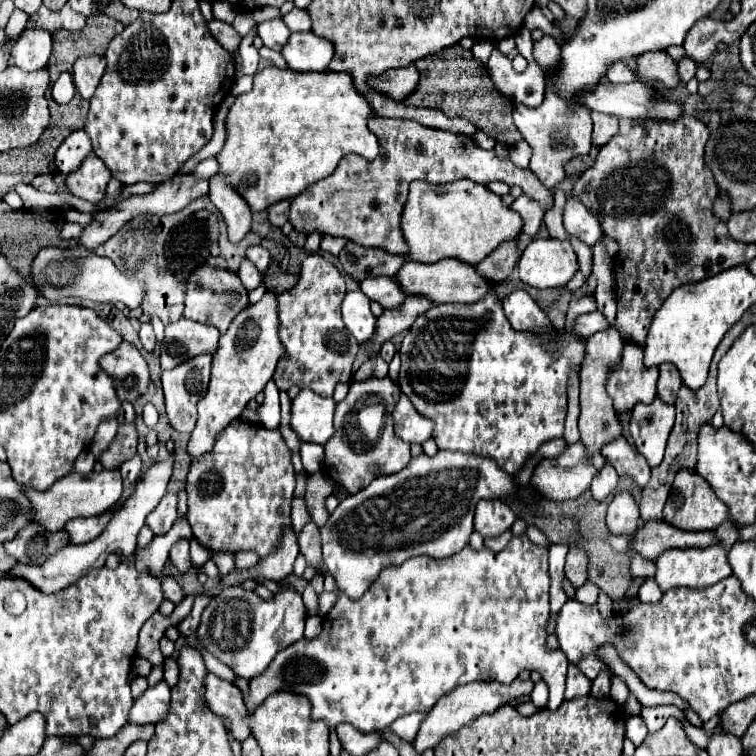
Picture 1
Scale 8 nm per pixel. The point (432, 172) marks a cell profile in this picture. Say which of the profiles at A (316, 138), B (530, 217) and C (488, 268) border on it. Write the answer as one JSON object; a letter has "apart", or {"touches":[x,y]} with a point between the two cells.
{"A":{"touches":[347,154]},"B":{"touches":[535,200]},"C":"apart"}

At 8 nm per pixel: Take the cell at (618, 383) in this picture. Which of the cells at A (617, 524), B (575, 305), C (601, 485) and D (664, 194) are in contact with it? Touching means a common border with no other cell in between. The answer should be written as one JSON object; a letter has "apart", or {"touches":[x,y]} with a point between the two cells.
{"A":"apart","B":"apart","C":"apart","D":{"touches":[635,342]}}

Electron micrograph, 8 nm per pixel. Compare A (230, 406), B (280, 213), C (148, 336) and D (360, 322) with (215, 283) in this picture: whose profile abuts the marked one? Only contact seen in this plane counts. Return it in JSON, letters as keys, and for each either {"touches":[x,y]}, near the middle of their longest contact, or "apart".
{"A":{"touches":[235,317]},"B":"apart","C":"apart","D":"apart"}

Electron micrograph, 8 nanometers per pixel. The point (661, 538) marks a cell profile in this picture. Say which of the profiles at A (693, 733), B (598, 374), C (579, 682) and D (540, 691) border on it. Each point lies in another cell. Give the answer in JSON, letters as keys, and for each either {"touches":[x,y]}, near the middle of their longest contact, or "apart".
{"A":"apart","B":"apart","C":"apart","D":"apart"}

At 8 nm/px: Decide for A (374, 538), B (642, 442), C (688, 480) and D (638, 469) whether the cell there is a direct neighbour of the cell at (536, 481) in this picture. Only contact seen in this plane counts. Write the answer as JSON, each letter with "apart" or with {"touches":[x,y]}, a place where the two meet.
{"A":{"touches":[531,488]},"B":"apart","C":"apart","D":{"touches":[605,457]}}

